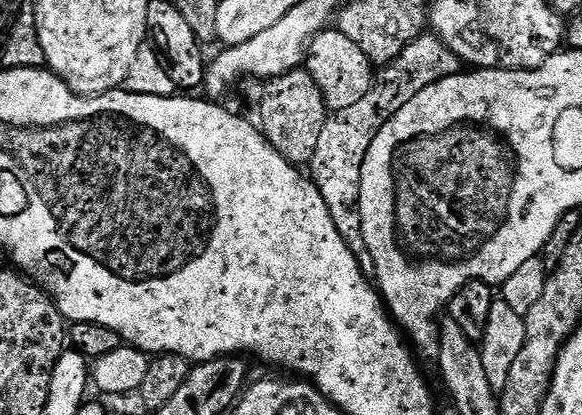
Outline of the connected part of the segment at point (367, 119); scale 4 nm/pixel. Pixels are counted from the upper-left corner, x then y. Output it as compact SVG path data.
M432 33L421 35L415 42L409 43L395 57L395 61L384 64L374 74L373 84L367 97L361 98L356 105L348 109L334 111L323 125L323 133L319 136L319 146L315 149L315 157L311 164L311 178L319 189L323 201L327 201L327 209L339 229L339 233L347 241L347 245L358 257L368 256L367 241L363 241L363 225L359 217L357 202L361 192L363 177L363 161L367 157L367 149L371 149L371 141L387 125L389 119L411 101L427 85L435 85L452 75L462 74L461 58L438 37Z

